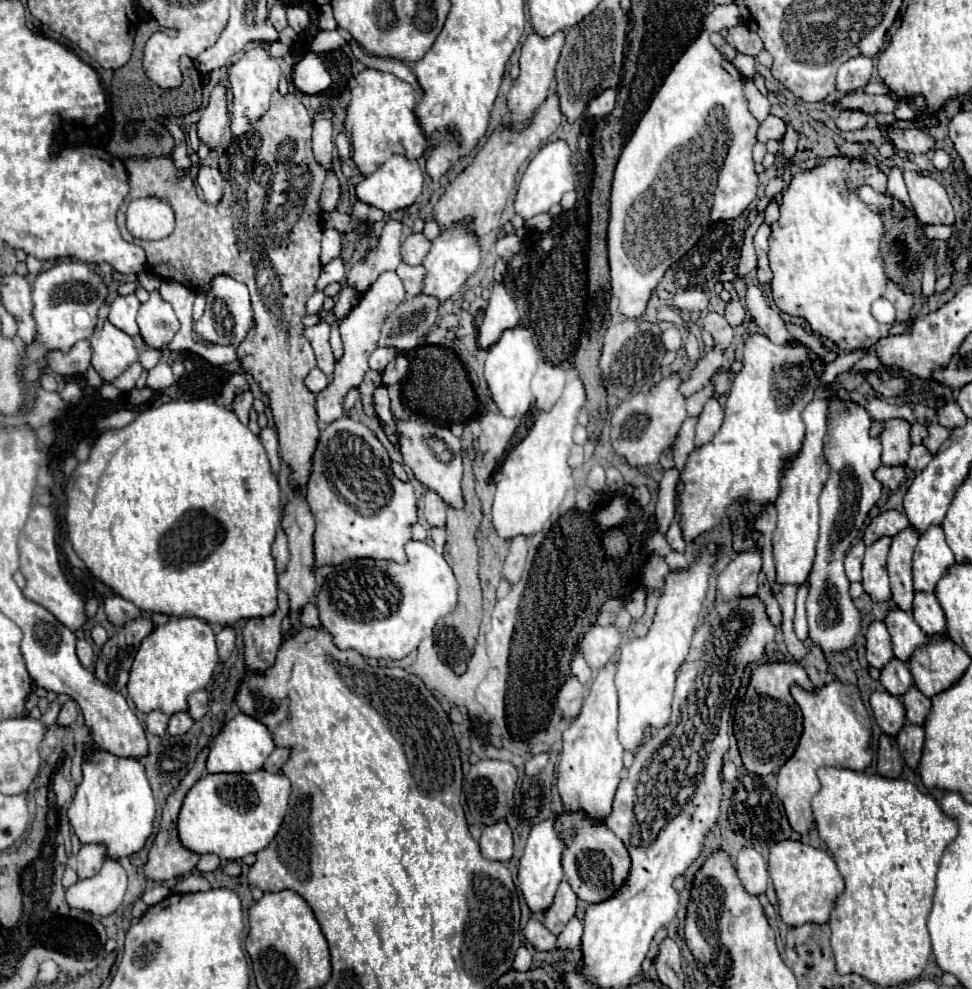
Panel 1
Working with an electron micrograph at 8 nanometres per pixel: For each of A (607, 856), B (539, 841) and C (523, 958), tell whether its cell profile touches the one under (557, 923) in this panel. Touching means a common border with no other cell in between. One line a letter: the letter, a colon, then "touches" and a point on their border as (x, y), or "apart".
A: touches (572, 889)
B: touches (553, 899)
C: apart

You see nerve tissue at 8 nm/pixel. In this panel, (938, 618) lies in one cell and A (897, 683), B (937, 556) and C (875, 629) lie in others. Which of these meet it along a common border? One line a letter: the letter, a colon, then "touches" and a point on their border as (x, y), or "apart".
A: apart
B: touches (925, 592)
C: apart

